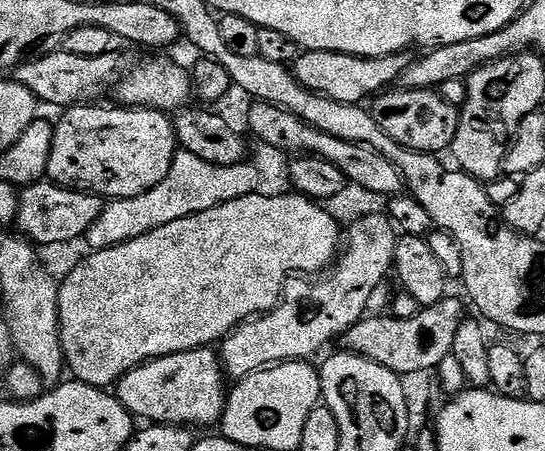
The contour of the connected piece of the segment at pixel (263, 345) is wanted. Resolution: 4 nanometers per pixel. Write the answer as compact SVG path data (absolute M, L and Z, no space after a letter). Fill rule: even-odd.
M370 213L367 217L362 217L359 221L354 221L350 225L350 230L345 230L344 233L344 244L341 246L340 252L333 265L329 269L325 270L321 275L315 276L311 279L306 275L295 275L285 282L282 290L282 297L278 300L278 306L271 309L268 313L263 313L259 316L250 318L249 321L243 321L242 324L237 325L232 332L226 337L223 337L220 342L220 360L222 367L227 378L234 377L233 379L241 379L246 377L250 373L257 373L260 369L269 369L271 365L280 365L284 361L304 361L307 359L314 359L314 356L325 347L329 341L337 342L341 338L342 334L346 333L347 330L351 329L357 321L362 320L363 317L367 316L368 310L366 309L370 305L370 300L374 297L374 292L378 289L378 284L385 279L386 276L391 276L394 267L394 246L396 244L396 229L392 224L389 216L383 215L382 213Z

